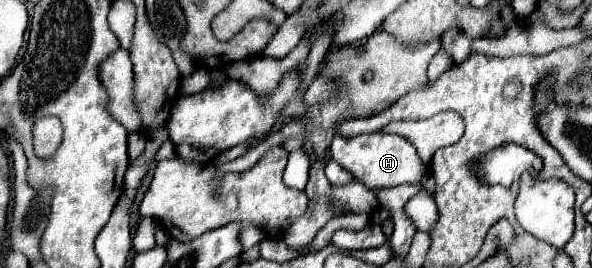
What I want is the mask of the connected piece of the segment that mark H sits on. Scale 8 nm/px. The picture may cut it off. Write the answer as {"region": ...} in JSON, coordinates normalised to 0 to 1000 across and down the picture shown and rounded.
{"region":[[[652,493],[608,500],[598,515],[564,507],[557,545],[557,590],[568,597],[581,634],[588,634],[601,672],[608,672],[628,716],[672,694],[682,672],[709,679],[716,657],[716,612],[709,604],[703,552],[686,515],[676,515],[669,500],[652,500]]]}

